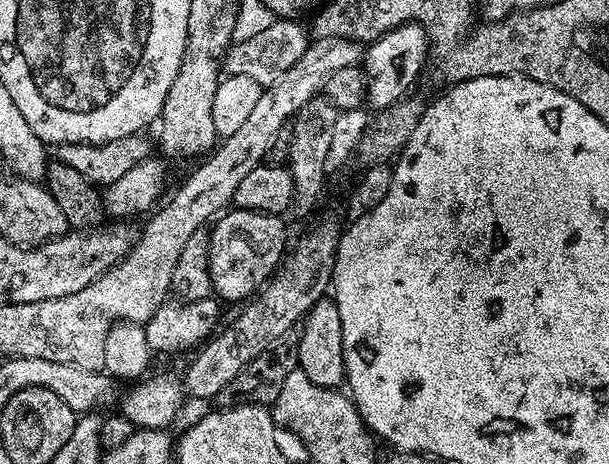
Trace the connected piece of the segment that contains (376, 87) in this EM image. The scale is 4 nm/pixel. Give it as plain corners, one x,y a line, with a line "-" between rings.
403,24
371,41
362,60
365,75
369,77
367,105
371,105
373,111
381,112
399,103
408,94
406,92
415,82
429,52
428,36
420,24

